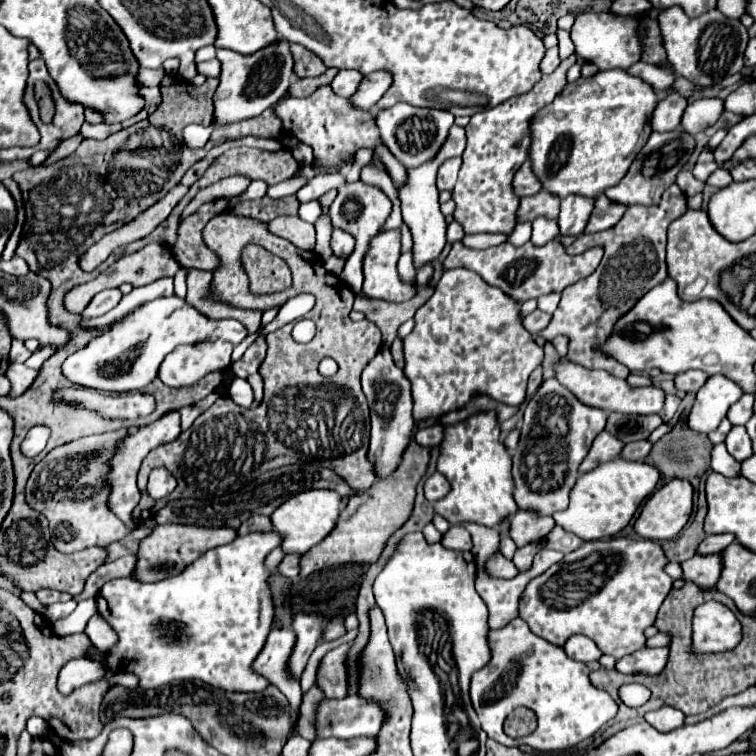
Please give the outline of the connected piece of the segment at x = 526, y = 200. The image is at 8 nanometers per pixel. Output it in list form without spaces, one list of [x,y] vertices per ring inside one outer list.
[[[539,191],[537,195],[523,197],[519,205],[519,223],[533,221],[537,217],[557,219],[559,215],[559,199],[547,191]]]

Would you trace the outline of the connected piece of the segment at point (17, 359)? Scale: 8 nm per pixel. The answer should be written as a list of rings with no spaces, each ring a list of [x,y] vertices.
[[[15,339],[15,343],[11,345],[11,353],[9,353],[11,363],[25,363],[29,357],[31,357],[31,351],[21,341]]]

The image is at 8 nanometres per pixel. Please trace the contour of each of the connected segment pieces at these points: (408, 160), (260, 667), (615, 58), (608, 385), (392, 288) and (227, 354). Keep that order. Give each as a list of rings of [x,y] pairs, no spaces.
[[[395,103],[389,109],[377,113],[377,127],[381,131],[383,145],[399,159],[405,167],[417,167],[435,157],[443,145],[449,127],[453,125],[453,115],[443,109],[419,109],[409,103]]]
[[[271,629],[263,651],[251,663],[251,669],[263,675],[269,683],[277,685],[279,691],[287,697],[291,709],[291,725],[295,727],[299,721],[299,707],[301,707],[301,687],[299,681],[289,679],[287,675],[287,657],[295,643],[295,633],[291,629]]]
[[[581,13],[577,15],[573,27],[571,27],[571,39],[575,43],[575,53],[581,55],[585,61],[595,63],[599,69],[627,69],[633,63],[641,61],[643,55],[643,35],[639,33],[641,21],[647,17],[643,15],[629,15],[619,17],[611,13]]]
[[[567,359],[559,361],[557,367],[557,379],[561,385],[565,385],[577,399],[585,405],[599,407],[603,411],[617,411],[617,413],[627,413],[627,415],[649,415],[649,413],[659,413],[665,405],[665,391],[659,387],[631,387],[625,379],[615,379],[607,371],[589,371],[581,365],[569,363]]]
[[[401,229],[379,233],[363,261],[363,291],[383,301],[407,301],[415,295],[415,285],[405,285],[397,277],[397,259],[401,249]]]
[[[227,341],[177,347],[161,363],[159,379],[167,387],[193,385],[211,371],[227,369],[227,365],[231,361],[231,351],[233,351],[233,345]]]

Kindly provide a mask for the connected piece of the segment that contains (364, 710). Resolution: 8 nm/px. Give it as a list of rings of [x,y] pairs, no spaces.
[[[349,695],[339,701],[323,699],[315,709],[317,739],[319,735],[331,735],[337,739],[353,739],[359,735],[375,737],[381,723],[383,711],[375,705],[375,701],[365,701],[357,695]]]

